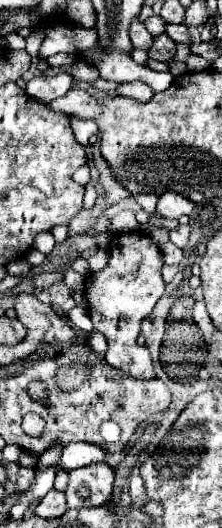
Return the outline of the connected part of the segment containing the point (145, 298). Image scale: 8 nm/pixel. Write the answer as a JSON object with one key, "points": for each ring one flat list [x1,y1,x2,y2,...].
{"points":[[127,232,113,236,109,248,109,264,95,274,89,274,85,280,87,308,93,320,93,328,99,330,107,340,105,360,109,366,129,372,137,378,153,378,153,366,145,366,147,348,137,344,141,332,141,322,151,314,157,300,165,292,165,282,161,278,161,252,159,246,143,232]]}

